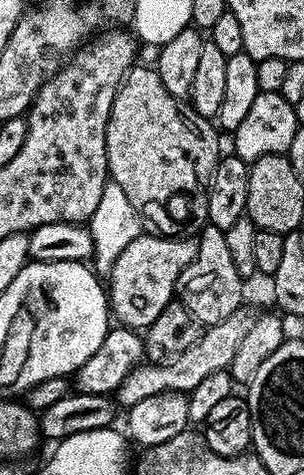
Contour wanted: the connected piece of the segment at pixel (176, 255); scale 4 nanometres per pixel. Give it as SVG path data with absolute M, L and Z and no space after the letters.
M141 234L137 238L133 238L133 242L129 242L129 246L125 246L125 250L121 250L121 258L117 258L117 262L112 266L109 273L109 279L111 279L111 288L109 284L109 308L114 319L116 316L119 319L116 321L122 327L136 330L146 330L150 328L153 322L157 322L161 310L165 310L165 306L172 303L181 274L185 270L185 266L189 266L189 262L193 262L198 245L198 239L189 236Z

